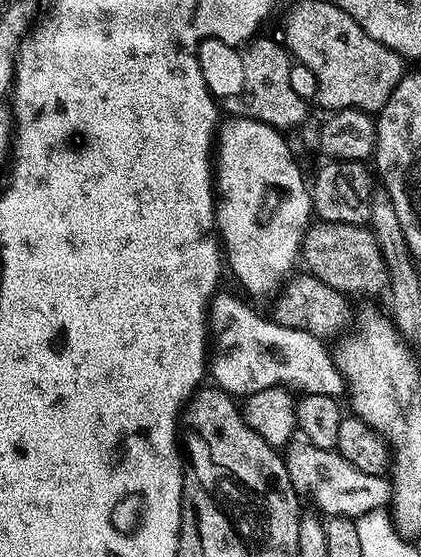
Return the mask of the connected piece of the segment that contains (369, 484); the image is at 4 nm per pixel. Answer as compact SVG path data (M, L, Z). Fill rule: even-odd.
M297 442L289 443L282 452L286 474L296 491L296 495L305 501L312 500L314 507L321 508L321 510L316 510L323 513L325 517L350 516L355 518L375 508L384 508L385 505L389 503L390 484L384 476L362 474L362 470L358 470L358 466L350 466L350 462L346 462L346 458L342 458L340 452L331 448L319 448L307 442L296 443Z

